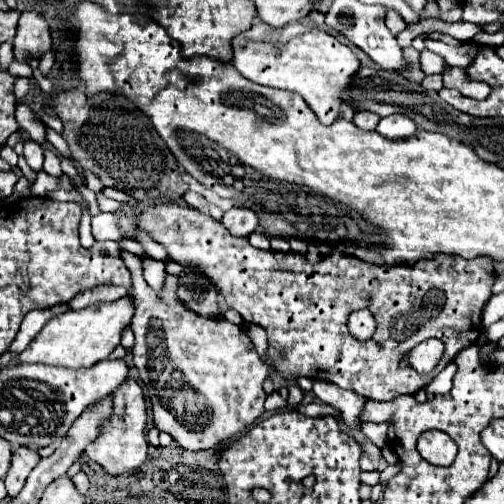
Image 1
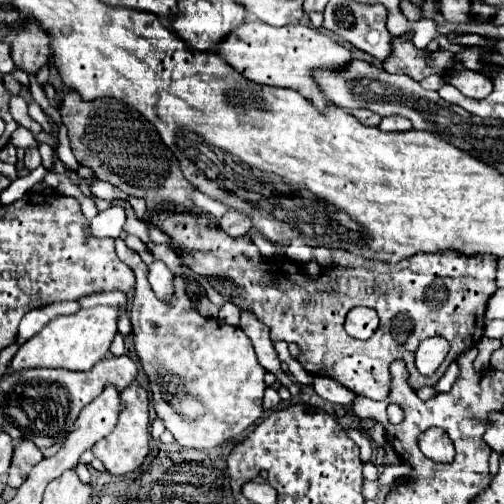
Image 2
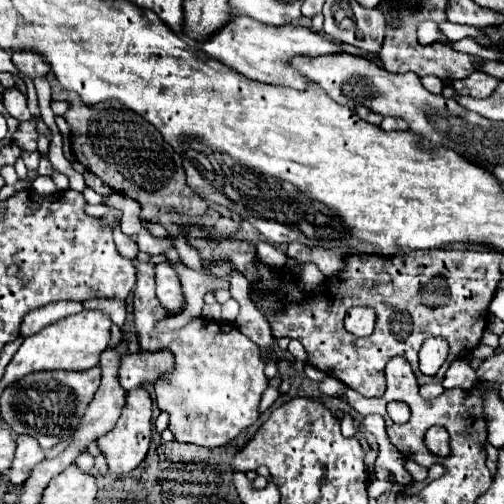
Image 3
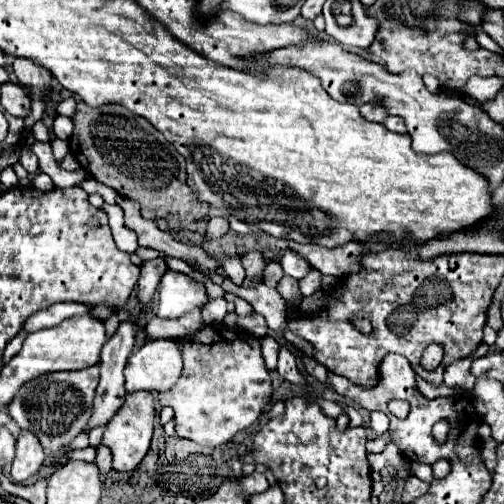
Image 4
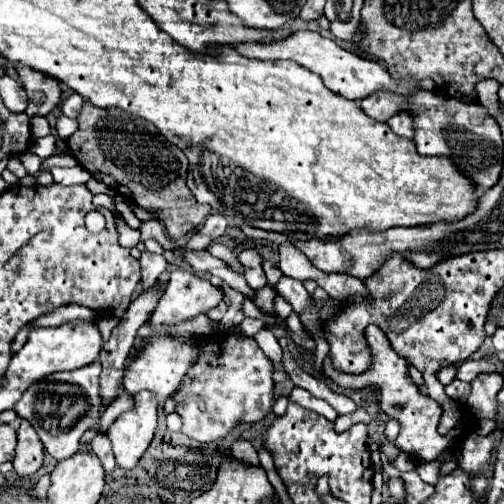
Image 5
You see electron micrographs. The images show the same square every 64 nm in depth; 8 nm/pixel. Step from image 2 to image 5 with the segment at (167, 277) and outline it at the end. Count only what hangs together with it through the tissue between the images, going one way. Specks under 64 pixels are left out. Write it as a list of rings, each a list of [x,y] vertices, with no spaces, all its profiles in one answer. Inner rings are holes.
[[[174,268],[172,276],[168,276],[164,296],[148,322],[150,326],[176,326],[198,314],[208,314],[222,300],[222,288],[216,288],[186,270]]]

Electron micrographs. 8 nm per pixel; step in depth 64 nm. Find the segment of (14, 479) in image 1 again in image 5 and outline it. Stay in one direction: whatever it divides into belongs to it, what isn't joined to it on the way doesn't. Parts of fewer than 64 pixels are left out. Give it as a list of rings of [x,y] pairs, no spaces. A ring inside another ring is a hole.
[[[22,420],[18,428],[18,446],[16,446],[16,456],[12,460],[14,470],[18,476],[30,476],[42,466],[44,458],[44,446],[34,430],[34,426],[28,420]]]

